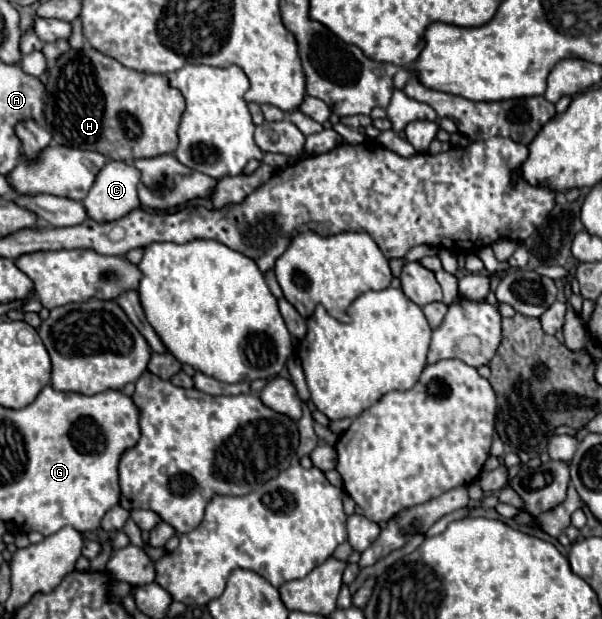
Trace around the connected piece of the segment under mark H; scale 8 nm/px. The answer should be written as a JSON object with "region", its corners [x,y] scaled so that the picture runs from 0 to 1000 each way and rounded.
{"region":[[[148,74],[101,87],[81,107],[78,123],[75,200],[91,233],[154,242],[178,258],[201,262],[287,249],[294,242],[294,207],[307,162],[297,145],[281,139],[277,123],[214,113]]]}

